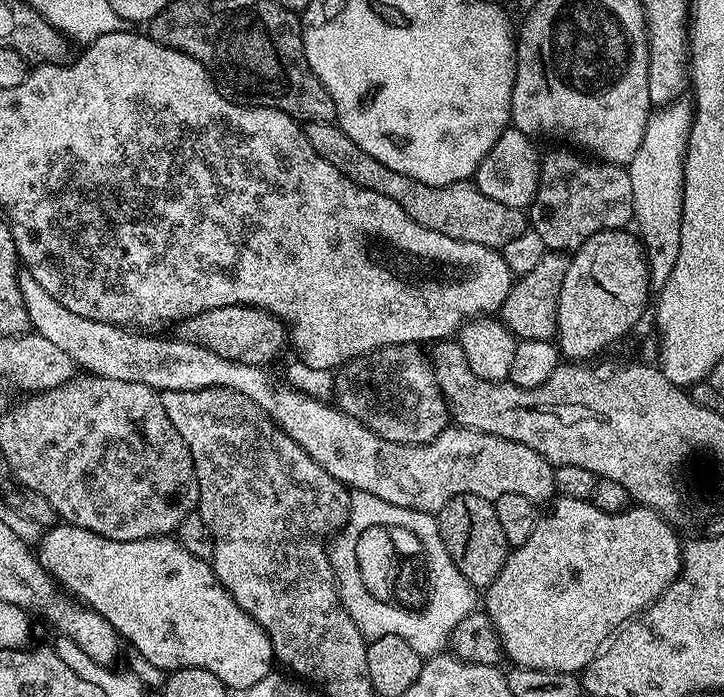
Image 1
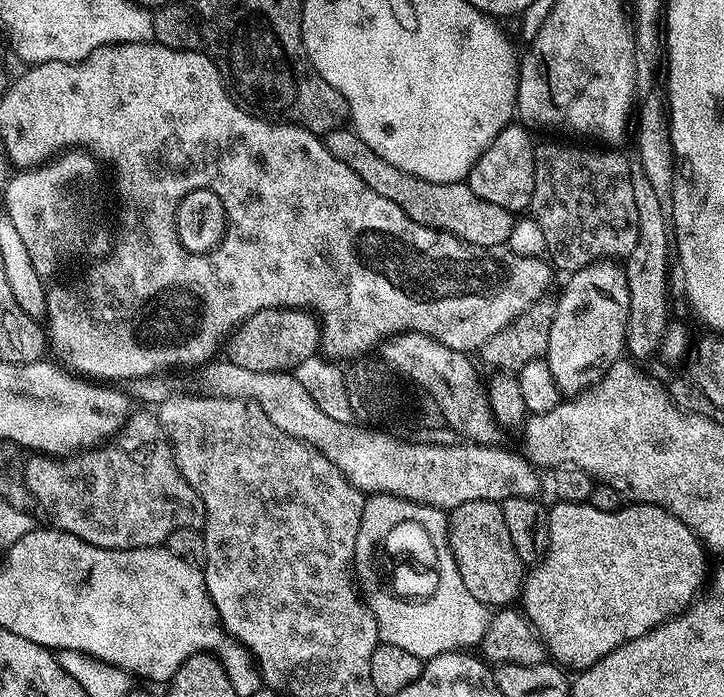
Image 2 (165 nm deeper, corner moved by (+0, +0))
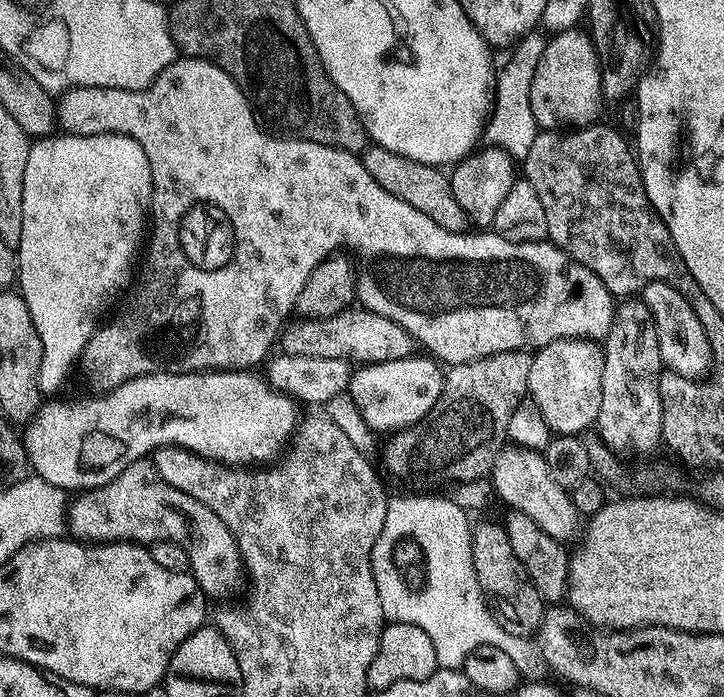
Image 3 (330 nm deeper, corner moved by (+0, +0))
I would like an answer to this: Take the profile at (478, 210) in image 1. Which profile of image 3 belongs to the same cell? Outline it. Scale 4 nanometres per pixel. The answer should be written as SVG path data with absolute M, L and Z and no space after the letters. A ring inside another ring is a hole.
M379 146L365 148L362 159L370 178L374 178L374 182L378 182L378 186L382 186L386 194L394 194L394 198L406 202L406 206L414 206L414 210L426 214L426 218L434 218L434 222L438 222L438 226L442 226L447 232L464 232L469 227L467 214L462 206L458 206L458 198L454 198L447 171L435 164L423 164Z

